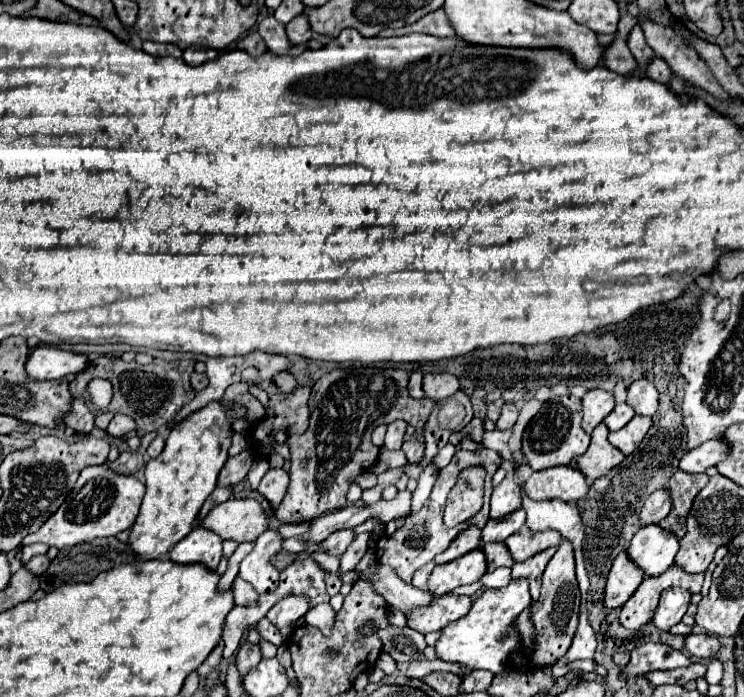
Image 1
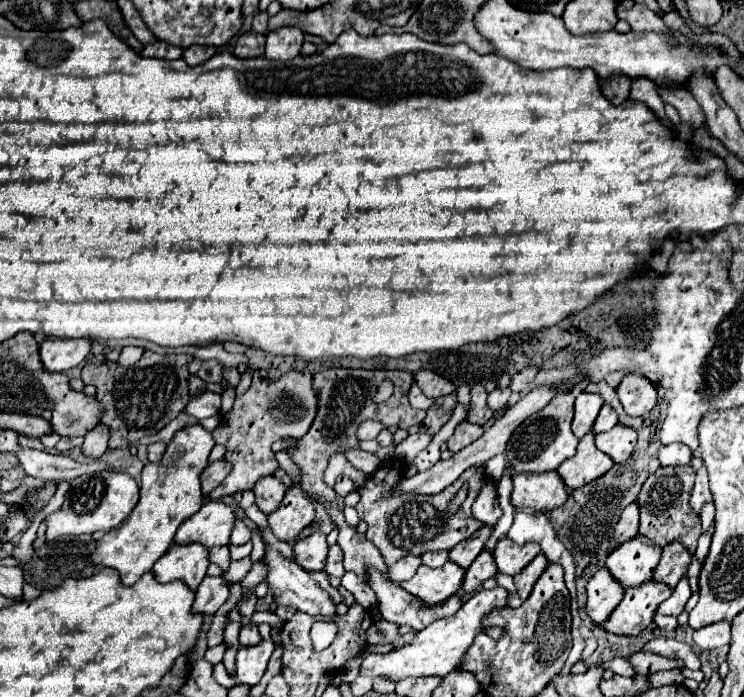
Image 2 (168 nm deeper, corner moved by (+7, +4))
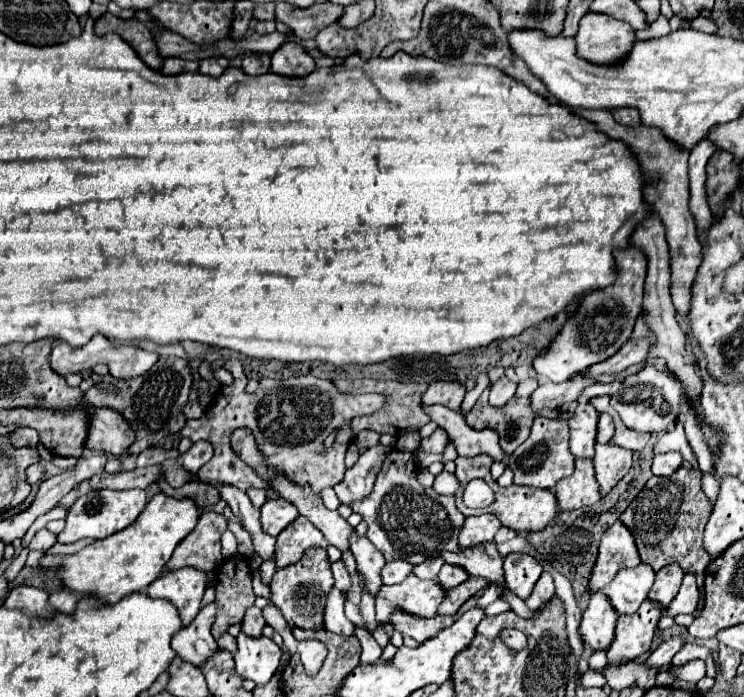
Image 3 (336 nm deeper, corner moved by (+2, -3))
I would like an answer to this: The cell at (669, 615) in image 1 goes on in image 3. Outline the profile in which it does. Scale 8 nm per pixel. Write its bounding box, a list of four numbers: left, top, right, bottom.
[665,574,699,618]

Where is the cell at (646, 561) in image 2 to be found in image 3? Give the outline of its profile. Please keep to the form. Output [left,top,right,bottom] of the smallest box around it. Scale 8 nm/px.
[605,562,655,614]

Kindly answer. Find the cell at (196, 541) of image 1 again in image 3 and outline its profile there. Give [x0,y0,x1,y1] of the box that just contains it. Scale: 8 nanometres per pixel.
[147,568,207,626]

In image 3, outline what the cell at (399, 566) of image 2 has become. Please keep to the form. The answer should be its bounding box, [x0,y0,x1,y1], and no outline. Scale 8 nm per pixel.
[383,560,413,584]

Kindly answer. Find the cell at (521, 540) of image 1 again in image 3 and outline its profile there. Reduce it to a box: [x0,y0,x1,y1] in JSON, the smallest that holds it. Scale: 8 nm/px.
[503,552,543,600]

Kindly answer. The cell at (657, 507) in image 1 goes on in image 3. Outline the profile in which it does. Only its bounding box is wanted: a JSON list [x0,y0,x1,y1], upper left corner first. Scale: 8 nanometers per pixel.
[589,520,641,592]

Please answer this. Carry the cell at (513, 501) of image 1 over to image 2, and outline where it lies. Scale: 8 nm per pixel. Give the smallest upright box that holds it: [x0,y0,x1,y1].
[472,485,502,527]

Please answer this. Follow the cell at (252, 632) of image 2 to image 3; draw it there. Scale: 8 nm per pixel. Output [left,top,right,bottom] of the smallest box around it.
[241,606,265,638]

